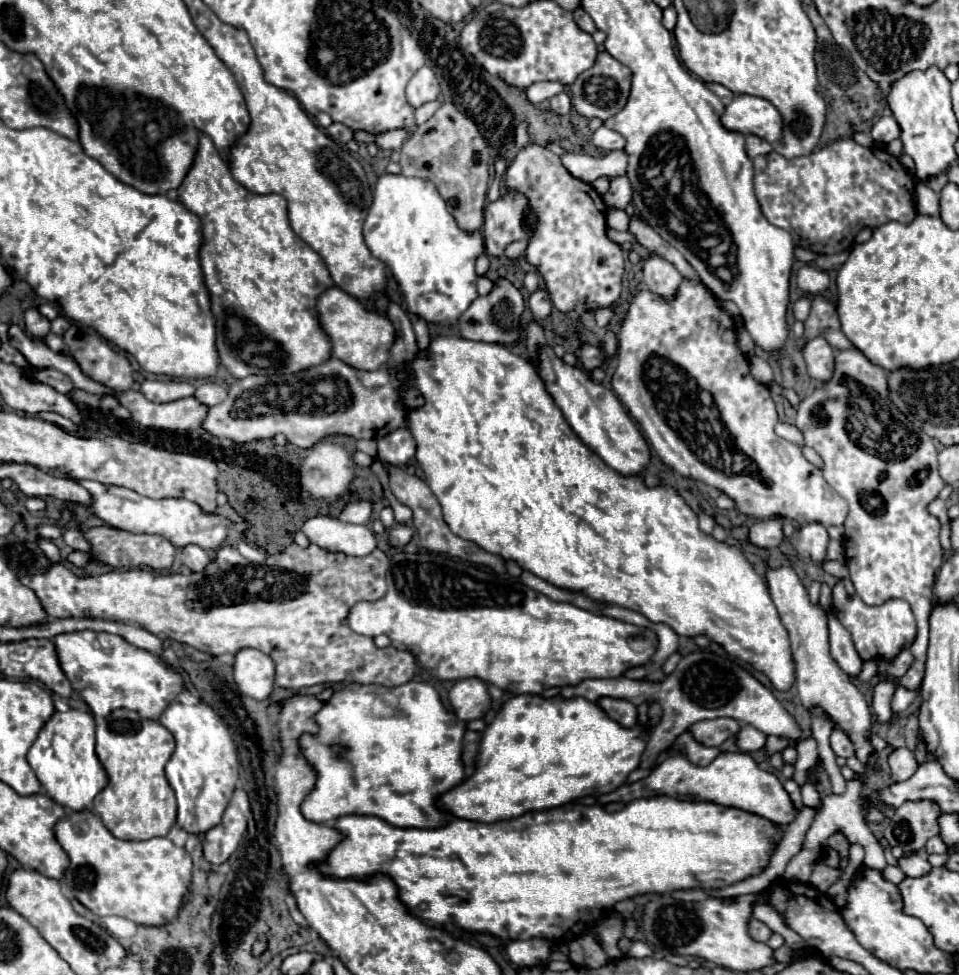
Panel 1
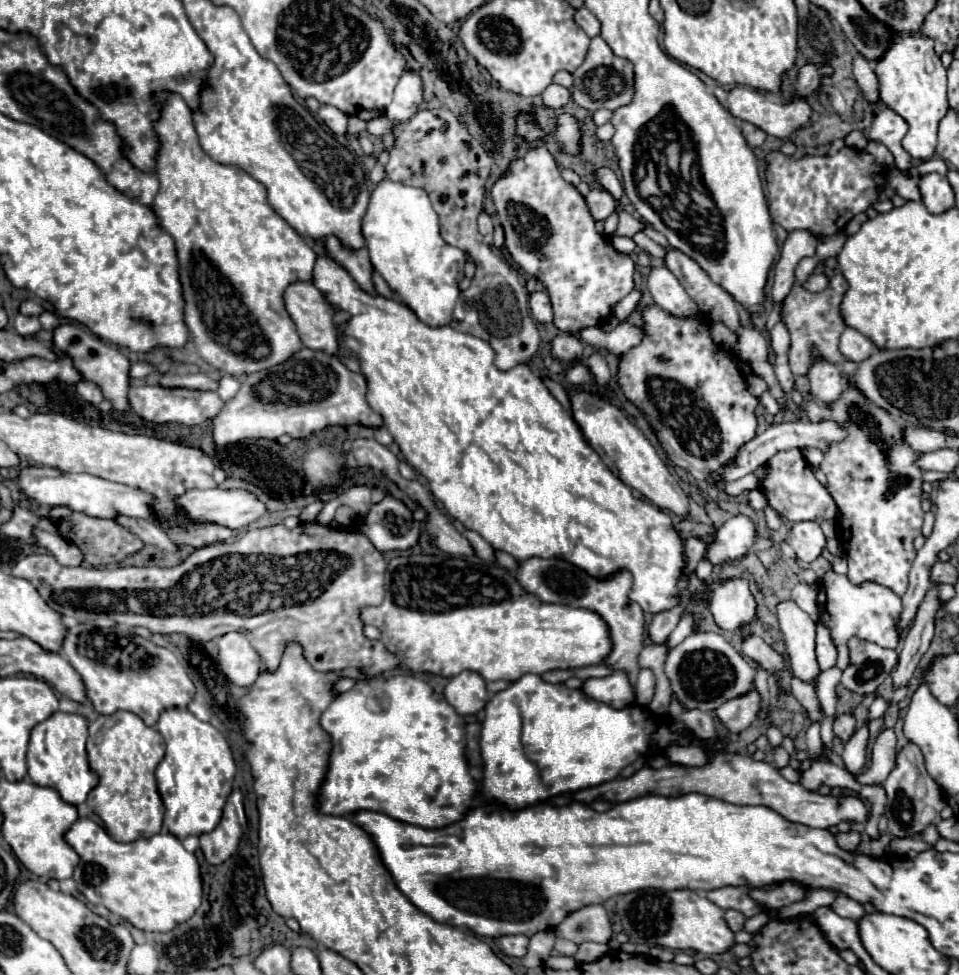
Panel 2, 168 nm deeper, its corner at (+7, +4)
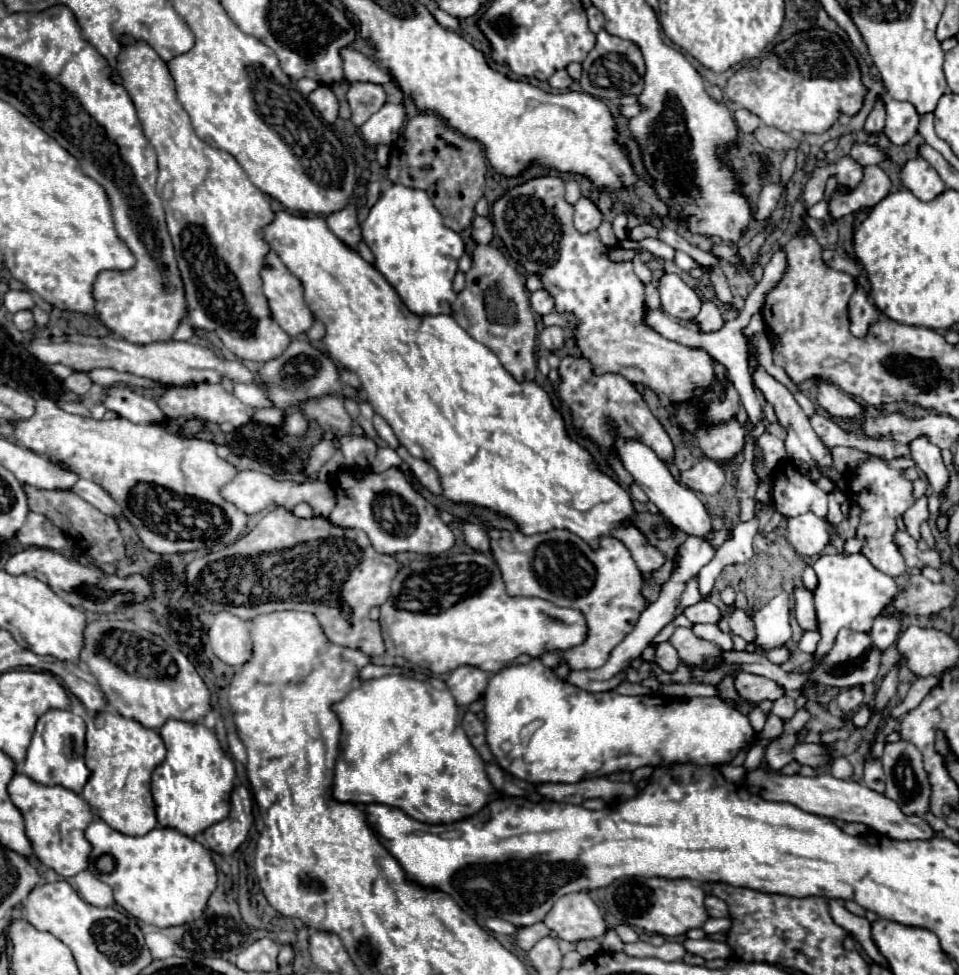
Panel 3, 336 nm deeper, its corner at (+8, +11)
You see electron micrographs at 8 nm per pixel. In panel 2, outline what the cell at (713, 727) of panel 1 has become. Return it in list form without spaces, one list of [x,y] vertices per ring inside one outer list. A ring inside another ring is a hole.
[[[752,688],[748,694],[736,696],[722,704],[722,708],[716,710],[716,716],[726,724],[730,732],[742,732],[748,728],[762,710],[762,698],[756,688]]]

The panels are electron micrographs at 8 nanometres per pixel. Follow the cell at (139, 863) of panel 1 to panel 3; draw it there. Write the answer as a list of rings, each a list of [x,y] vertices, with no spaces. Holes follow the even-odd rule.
[[[95,819],[85,829],[85,837],[93,847],[93,861],[101,855],[113,857],[111,873],[99,873],[95,865],[89,865],[89,871],[113,889],[117,905],[147,925],[173,927],[189,923],[203,913],[209,895],[215,891],[217,871],[209,851],[195,839],[181,835],[177,829],[155,827],[147,835],[129,837],[117,833],[105,825],[105,821]]]

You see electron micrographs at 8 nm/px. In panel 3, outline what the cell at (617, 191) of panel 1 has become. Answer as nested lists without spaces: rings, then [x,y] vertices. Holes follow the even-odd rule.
[[[581,197],[575,203],[575,229],[577,231],[587,233],[591,229],[597,229],[601,225],[601,221],[603,221],[603,213],[591,199]]]

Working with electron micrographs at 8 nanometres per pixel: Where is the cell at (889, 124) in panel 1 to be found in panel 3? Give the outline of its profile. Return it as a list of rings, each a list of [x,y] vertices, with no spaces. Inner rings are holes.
[[[885,95],[887,121],[883,133],[893,145],[905,145],[913,135],[917,135],[919,113],[911,103],[901,103]]]

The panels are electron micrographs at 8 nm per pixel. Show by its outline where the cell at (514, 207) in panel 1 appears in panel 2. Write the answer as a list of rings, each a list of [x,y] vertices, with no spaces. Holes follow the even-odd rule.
[[[482,212],[482,214],[478,216],[478,230],[480,230],[480,234],[484,236],[484,242],[486,242],[488,246],[492,246],[492,232],[494,232],[494,226],[492,226],[492,216],[490,216],[490,214]]]

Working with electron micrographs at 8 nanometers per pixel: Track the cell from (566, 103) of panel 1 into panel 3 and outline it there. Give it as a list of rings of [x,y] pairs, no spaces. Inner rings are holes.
[[[565,69],[553,73],[553,77],[549,79],[549,85],[551,85],[553,89],[557,89],[557,91],[567,91],[567,89],[571,87],[571,83],[573,83],[573,79],[567,75]]]

